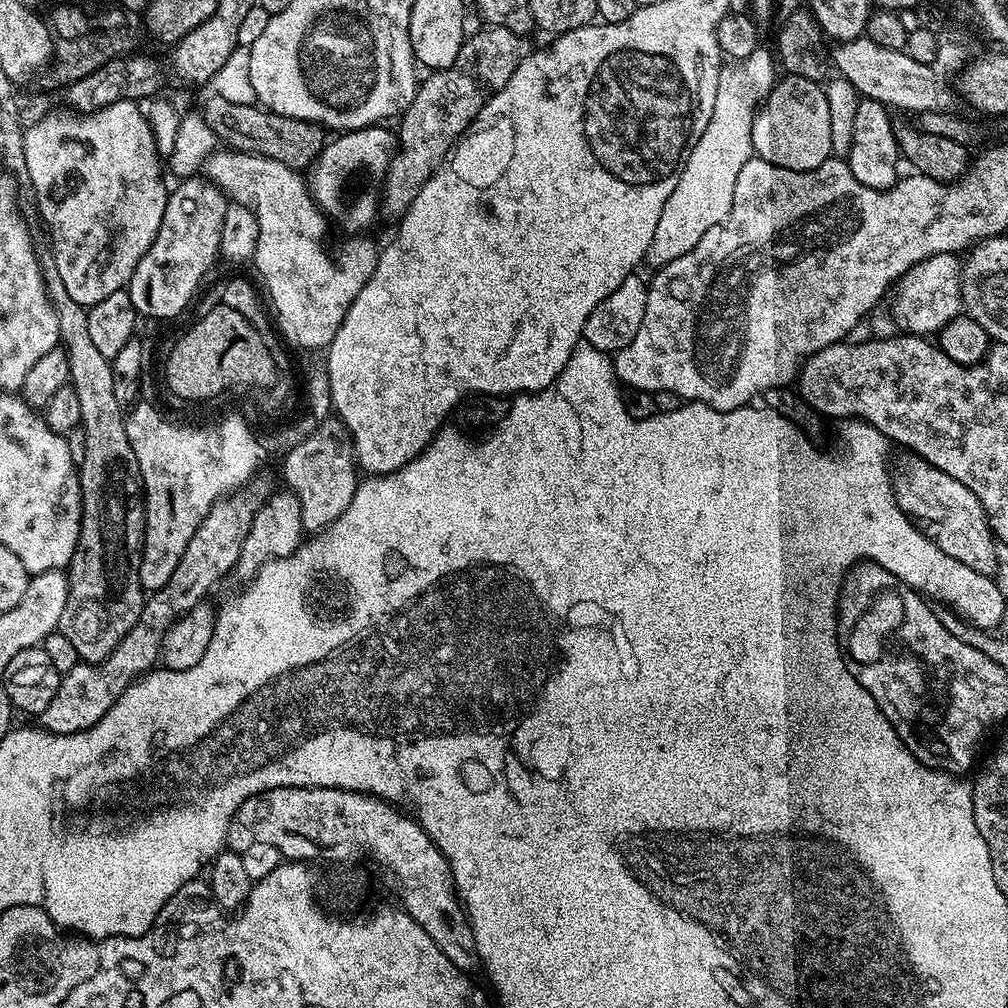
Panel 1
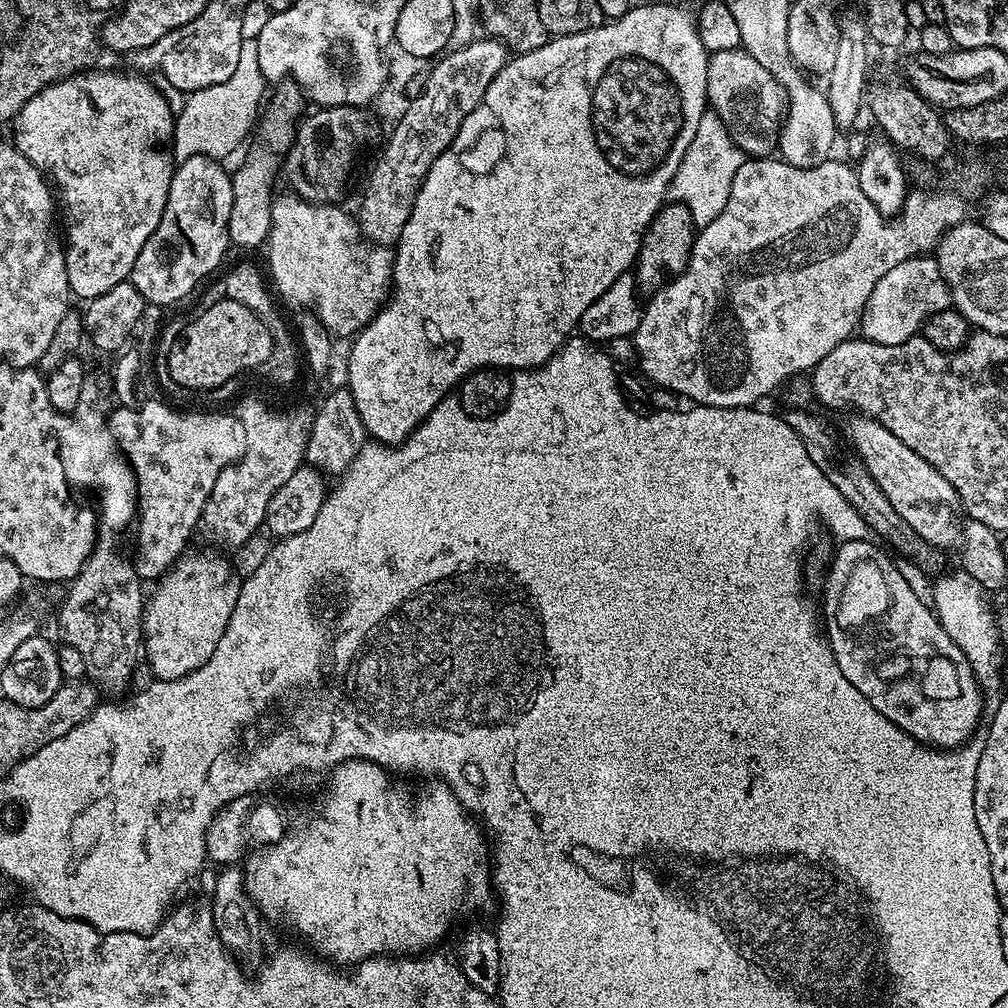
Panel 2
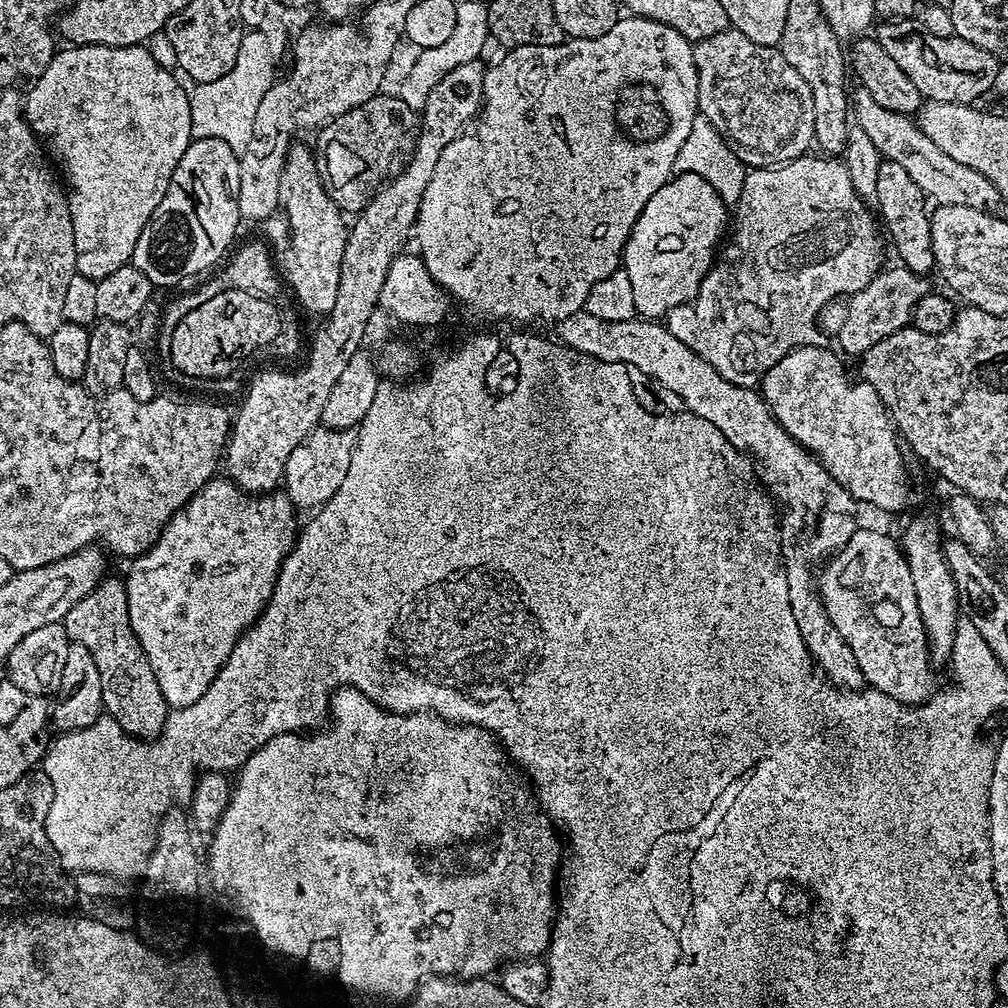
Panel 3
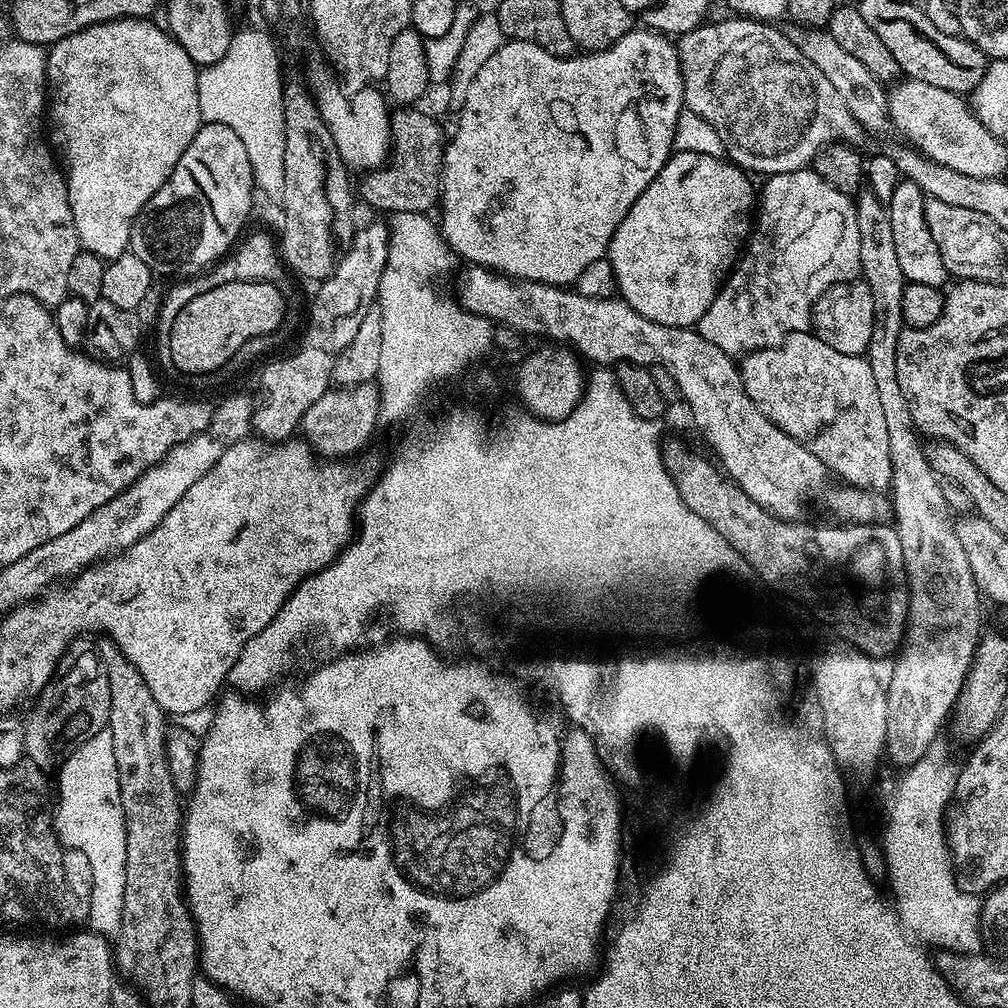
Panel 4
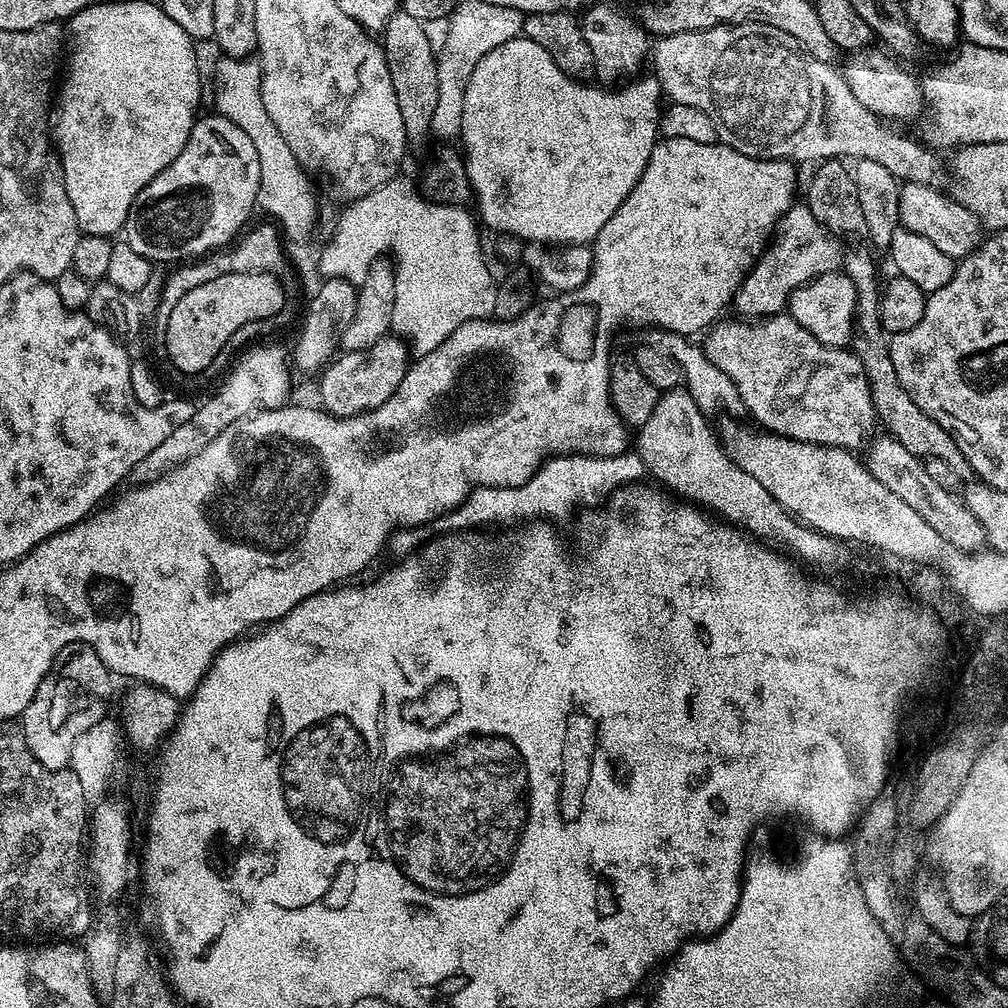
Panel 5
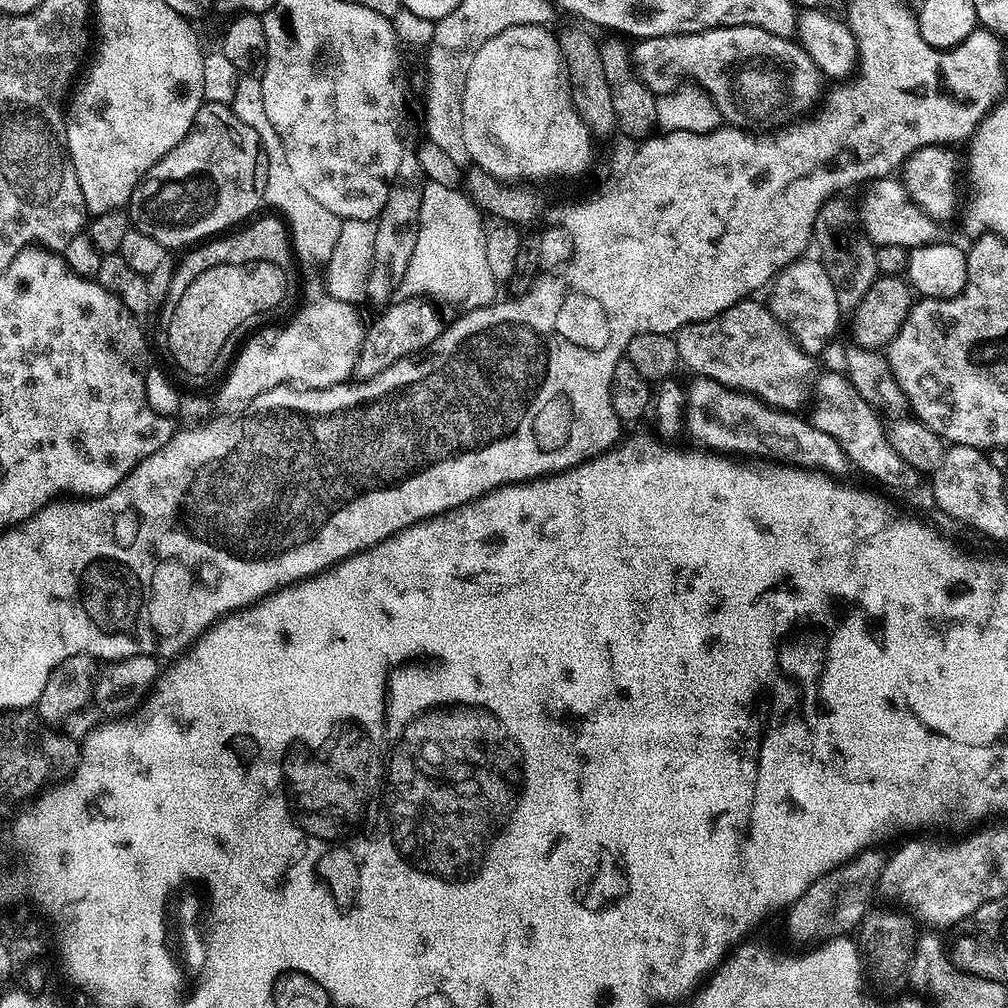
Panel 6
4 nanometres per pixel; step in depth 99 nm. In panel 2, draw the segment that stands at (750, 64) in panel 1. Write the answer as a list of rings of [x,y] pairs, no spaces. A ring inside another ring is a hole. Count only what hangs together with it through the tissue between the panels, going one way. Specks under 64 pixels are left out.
[[[711,110],[704,112],[702,122],[698,122],[698,134],[694,134],[694,142],[690,142],[690,150],[686,150],[670,189],[671,199],[688,207],[697,229],[705,228],[722,214],[722,206],[726,206],[726,198],[730,198],[730,186],[734,186],[734,174],[738,174],[738,166],[742,166],[745,159],[745,152],[732,140],[722,118]]]

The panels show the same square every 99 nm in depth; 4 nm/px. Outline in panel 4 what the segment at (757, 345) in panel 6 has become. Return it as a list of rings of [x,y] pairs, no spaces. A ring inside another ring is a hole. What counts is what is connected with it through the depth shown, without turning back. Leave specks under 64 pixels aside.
[[[811,331],[807,332],[791,332],[781,344],[775,344],[773,348],[760,348],[756,352],[747,353],[739,361],[738,367],[742,382],[746,388],[746,392],[750,398],[761,408],[762,413],[770,422],[776,423],[782,431],[796,439],[806,446],[815,457],[820,458],[825,464],[827,471],[834,477],[841,476],[843,483],[848,486],[857,488],[871,488],[873,490],[884,490],[891,485],[892,468],[890,460],[890,445],[887,441],[885,415],[882,414],[881,399],[878,398],[877,383],[874,382],[873,371],[868,365],[864,356],[851,356],[850,354],[838,354],[838,350],[834,350],[834,346],[826,346],[826,342],[822,342]]]

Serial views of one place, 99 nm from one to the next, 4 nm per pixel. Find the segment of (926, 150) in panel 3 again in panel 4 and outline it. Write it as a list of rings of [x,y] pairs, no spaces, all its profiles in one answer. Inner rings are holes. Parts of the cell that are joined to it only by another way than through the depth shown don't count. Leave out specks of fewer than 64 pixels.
[[[792,26],[787,29],[787,34],[800,46],[802,54],[806,54],[806,58],[810,58],[810,62],[814,62],[814,66],[818,66],[818,70],[822,70],[826,78],[830,78],[830,86],[838,90],[838,98],[846,102],[846,110],[854,114],[856,121],[865,130],[869,133],[889,131],[888,93],[885,85],[874,78],[874,74],[870,74],[870,70],[866,70],[866,66],[862,66],[858,58],[852,57],[847,50],[842,50],[842,46],[838,46],[838,42],[834,42],[834,38],[824,28]]]

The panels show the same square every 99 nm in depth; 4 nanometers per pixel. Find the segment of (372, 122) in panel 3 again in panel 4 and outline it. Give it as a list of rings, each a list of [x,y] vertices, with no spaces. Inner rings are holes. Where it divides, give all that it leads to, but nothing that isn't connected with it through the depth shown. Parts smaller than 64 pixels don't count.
[[[400,106],[391,113],[392,147],[386,163],[363,173],[358,196],[372,208],[387,214],[398,212],[431,213],[440,203],[440,177],[444,174],[445,141],[440,141],[440,124],[416,106]]]

